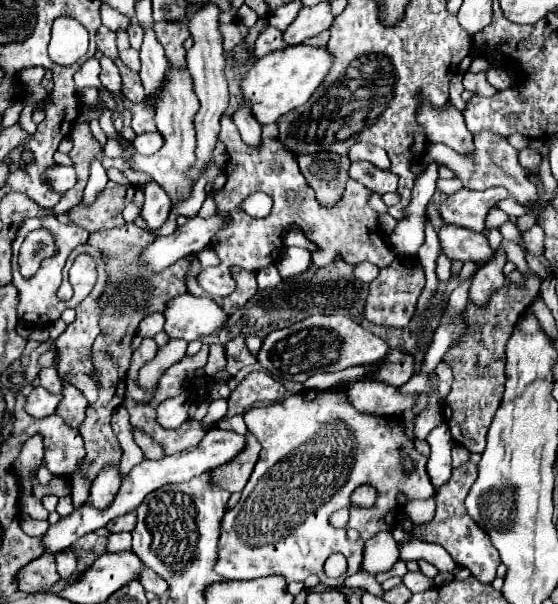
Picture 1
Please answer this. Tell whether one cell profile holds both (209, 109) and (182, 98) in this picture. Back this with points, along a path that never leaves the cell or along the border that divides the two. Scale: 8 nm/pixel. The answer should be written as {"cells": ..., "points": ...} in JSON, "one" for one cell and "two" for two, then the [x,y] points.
{"cells":"two","points":[[186,68],[191,74],[193,89],[196,93],[196,98],[199,100],[199,110],[196,112],[193,121],[196,137],[195,162]]}

